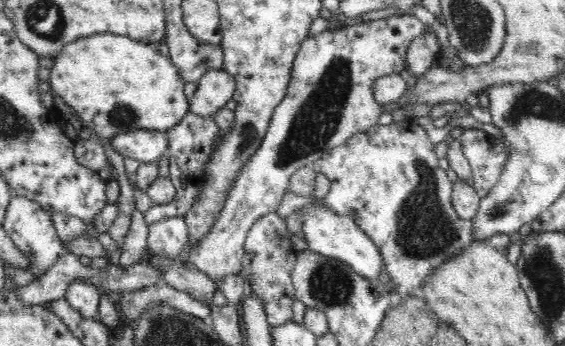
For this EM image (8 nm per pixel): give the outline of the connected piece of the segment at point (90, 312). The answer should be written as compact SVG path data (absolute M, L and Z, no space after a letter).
M75 280L65 294L70 307L77 309L83 319L90 320L95 316L99 317L100 293L95 284L87 280Z

